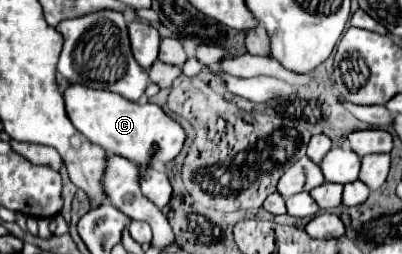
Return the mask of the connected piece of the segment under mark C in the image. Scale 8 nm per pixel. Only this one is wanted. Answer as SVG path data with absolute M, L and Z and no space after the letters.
M68 85L64 101L74 127L92 143L100 145L108 155L126 157L136 165L164 165L172 161L184 145L184 129L154 103L132 103L116 93L96 91L84 85Z

